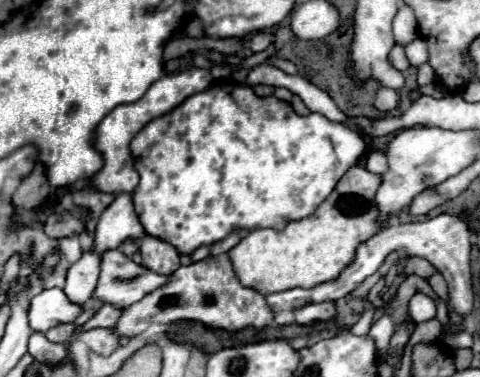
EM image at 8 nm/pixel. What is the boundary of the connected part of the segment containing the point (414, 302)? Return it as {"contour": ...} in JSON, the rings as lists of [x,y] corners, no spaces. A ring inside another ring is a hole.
{"contour":[[[416,291],[410,299],[410,317],[414,323],[424,323],[436,317],[436,303],[422,291]]]}

